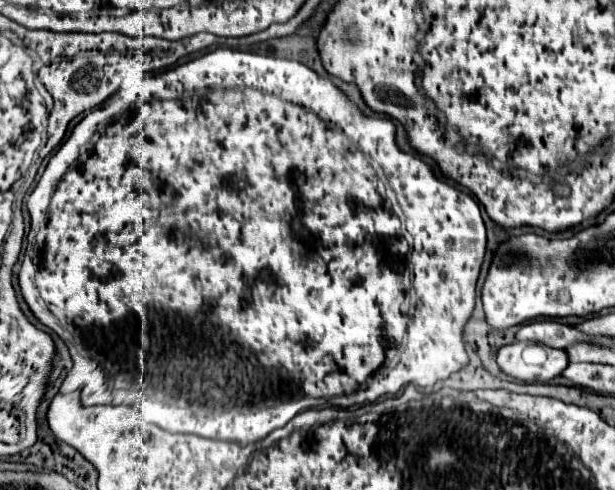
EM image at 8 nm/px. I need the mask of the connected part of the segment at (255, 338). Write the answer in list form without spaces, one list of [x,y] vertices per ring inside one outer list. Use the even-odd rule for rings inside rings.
[[[218,47],[167,73],[145,77],[141,83],[129,87],[123,85],[103,107],[91,111],[75,125],[71,137],[49,159],[37,187],[27,199],[27,209],[31,217],[29,235],[37,234],[41,265],[35,275],[33,259],[23,259],[17,279],[29,311],[69,347],[73,367],[65,377],[69,385],[65,387],[63,381],[61,393],[79,391],[89,393],[91,399],[91,385],[99,393],[107,393],[107,389],[155,389],[147,401],[139,401],[137,409],[147,415],[149,423],[171,433],[193,433],[245,445],[261,441],[303,409],[374,403],[383,395],[396,395],[405,385],[433,385],[469,363],[463,327],[475,309],[475,287],[487,247],[479,203],[451,183],[439,181],[421,159],[403,153],[395,143],[395,125],[387,117],[365,117],[329,79],[319,77],[303,63]],[[187,229],[213,231],[207,237],[199,237],[209,241],[197,249],[193,247],[195,237],[187,235]],[[213,325],[227,327],[229,331],[213,331]],[[65,329],[83,345],[75,345]],[[221,359],[237,359],[239,363],[223,365]],[[91,367],[103,371],[103,379],[91,379]]]

